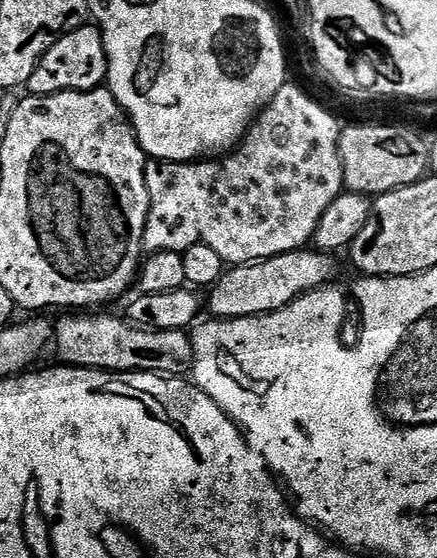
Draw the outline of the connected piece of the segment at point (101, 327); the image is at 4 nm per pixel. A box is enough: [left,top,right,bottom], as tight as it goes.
[54,311,194,375]

